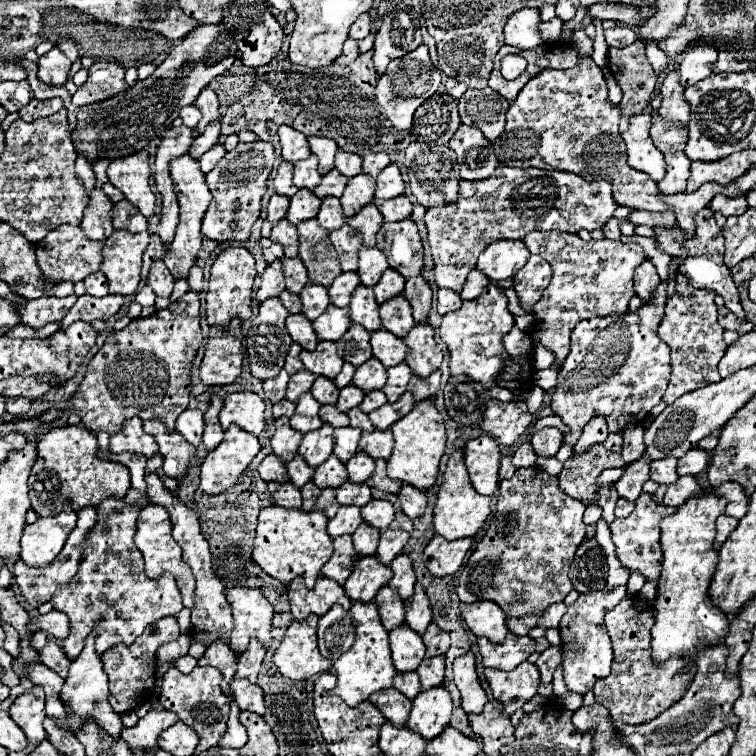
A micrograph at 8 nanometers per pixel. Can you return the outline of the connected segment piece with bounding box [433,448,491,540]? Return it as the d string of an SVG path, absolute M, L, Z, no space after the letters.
M463 448L455 450L447 462L443 484L437 494L437 504L433 510L433 526L435 532L441 534L447 540L459 540L467 536L475 536L475 532L483 526L491 512L491 498L477 494L475 488L471 486L467 468L465 468L465 458L463 458Z

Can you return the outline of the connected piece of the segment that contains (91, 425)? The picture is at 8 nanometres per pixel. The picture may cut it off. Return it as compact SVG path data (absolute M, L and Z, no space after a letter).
M189 290L169 308L149 318L135 318L127 328L107 336L103 348L87 364L85 380L71 400L71 410L91 432L115 434L133 416L157 418L175 430L175 420L189 406L189 370L201 340L199 294Z

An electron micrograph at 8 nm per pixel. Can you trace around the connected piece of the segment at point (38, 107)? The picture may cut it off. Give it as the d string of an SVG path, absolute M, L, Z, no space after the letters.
M33 98L25 108L19 110L19 118L23 118L25 122L31 122L31 120L55 114L57 110L61 110L61 106L63 106L61 98L49 98L49 100L43 100L43 102Z

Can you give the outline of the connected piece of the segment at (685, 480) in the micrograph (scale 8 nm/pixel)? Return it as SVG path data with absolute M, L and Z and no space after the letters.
M683 476L683 478L679 478L675 484L669 484L669 486L667 486L663 504L677 508L677 506L681 506L687 498L697 496L697 494L701 494L701 486L697 484L697 480L695 480L693 476Z

